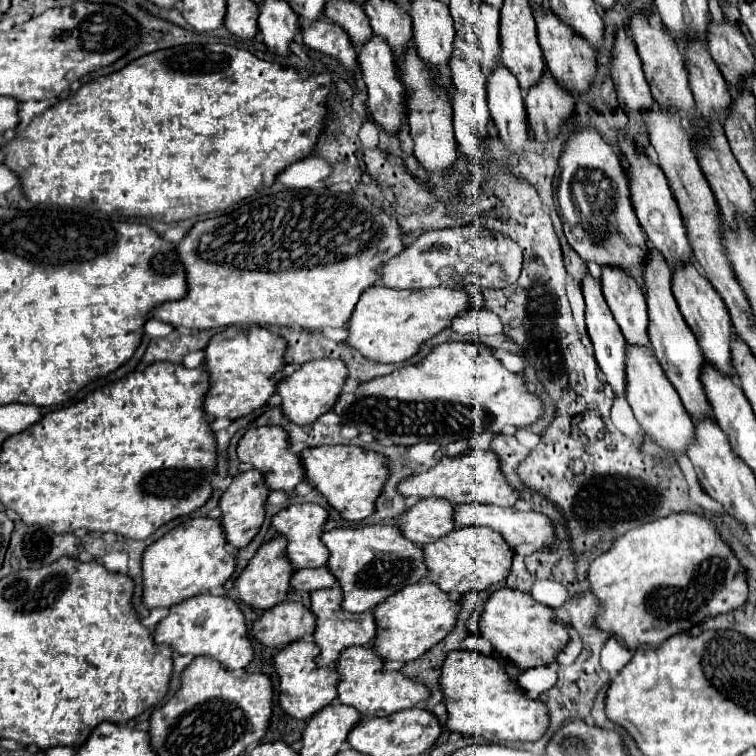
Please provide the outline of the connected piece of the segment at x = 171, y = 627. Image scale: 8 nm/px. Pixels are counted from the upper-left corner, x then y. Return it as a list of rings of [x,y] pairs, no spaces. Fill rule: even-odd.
[[[198,595],[174,605],[170,609],[170,615],[162,619],[154,631],[156,643],[166,643],[182,655],[210,655],[230,671],[244,669],[254,659],[252,639],[248,639],[246,635],[248,625],[238,603],[230,597],[216,595]]]

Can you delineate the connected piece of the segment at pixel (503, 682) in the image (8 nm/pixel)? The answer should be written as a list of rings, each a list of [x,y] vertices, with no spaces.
[[[452,651],[444,661],[440,685],[448,707],[448,731],[482,737],[492,743],[538,741],[550,725],[548,707],[530,699],[498,659],[480,651]]]

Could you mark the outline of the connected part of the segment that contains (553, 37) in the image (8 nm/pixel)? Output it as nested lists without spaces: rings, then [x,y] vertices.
[[[546,7],[546,11],[538,11],[534,19],[536,19],[536,29],[538,29],[538,43],[546,59],[546,65],[550,67],[554,79],[562,87],[572,91],[572,95],[578,97],[582,91],[590,87],[594,79],[594,73],[596,73],[594,49],[590,47],[590,43],[586,43],[586,39],[580,39],[580,35],[574,35],[574,31],[570,31],[570,27],[566,27],[566,23],[562,23],[562,19],[558,19],[554,11],[550,11],[550,7]]]

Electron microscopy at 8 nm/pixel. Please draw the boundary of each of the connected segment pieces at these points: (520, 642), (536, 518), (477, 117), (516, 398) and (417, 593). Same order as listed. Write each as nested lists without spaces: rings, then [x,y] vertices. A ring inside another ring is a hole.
[[[500,589],[488,601],[486,609],[480,619],[470,621],[470,631],[480,633],[488,639],[498,655],[520,669],[540,667],[556,663],[556,657],[566,649],[570,641],[568,623],[562,621],[554,609],[534,601],[530,593],[514,591],[514,589]]]
[[[466,503],[466,505],[458,505],[454,509],[454,521],[456,521],[456,529],[466,527],[466,525],[486,525],[486,527],[492,527],[494,531],[500,531],[510,545],[530,543],[536,549],[548,549],[556,541],[556,529],[554,529],[552,519],[542,515],[542,513],[536,513],[536,511],[518,511],[514,507]]]
[[[454,55],[450,57],[448,67],[452,71],[452,85],[456,91],[452,97],[456,141],[468,159],[484,161],[488,157],[480,151],[480,139],[488,135],[488,121],[490,121],[490,111],[488,111],[488,101],[486,101],[486,79],[484,79],[484,75],[476,63],[468,65],[464,59],[458,59]]]
[[[444,343],[438,345],[428,357],[416,365],[406,365],[390,375],[376,377],[362,383],[356,393],[340,395],[334,413],[342,417],[342,425],[358,427],[360,433],[372,433],[378,443],[388,445],[416,445],[422,441],[432,441],[438,445],[448,445],[458,439],[468,439],[476,433],[502,433],[508,427],[528,427],[544,415],[544,403],[536,393],[526,389],[522,375],[508,371],[492,353],[490,347],[482,343]]]
[[[422,581],[416,585],[408,585],[374,609],[374,617],[378,623],[374,649],[384,661],[414,661],[430,651],[434,645],[438,645],[448,633],[452,633],[458,611],[460,603],[450,601],[448,593],[444,593],[436,583]]]

